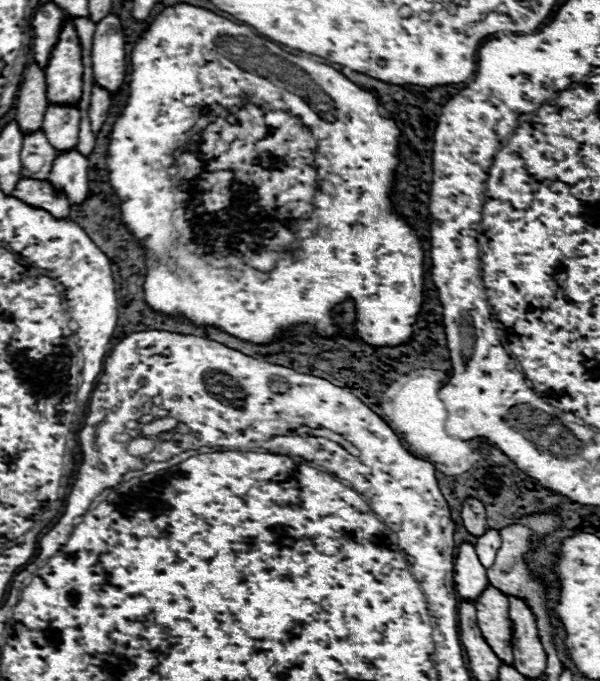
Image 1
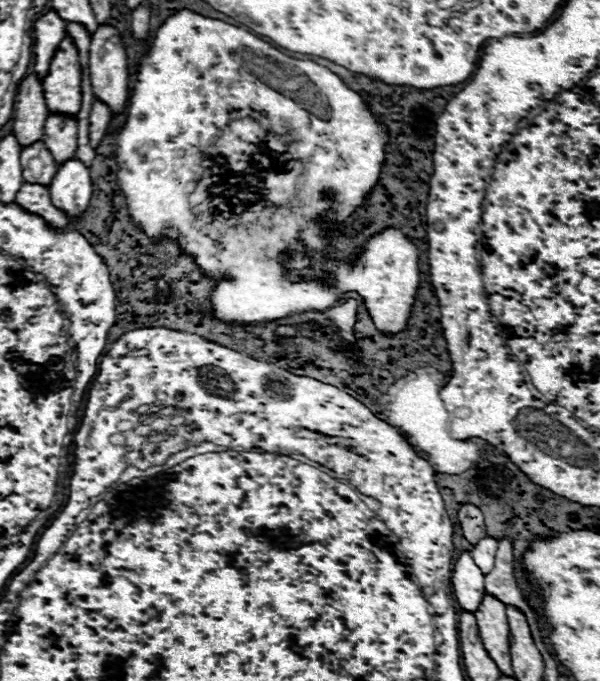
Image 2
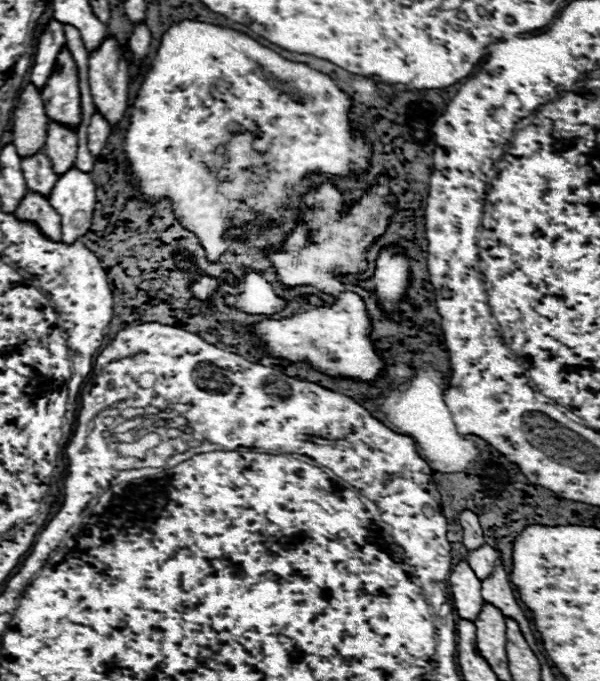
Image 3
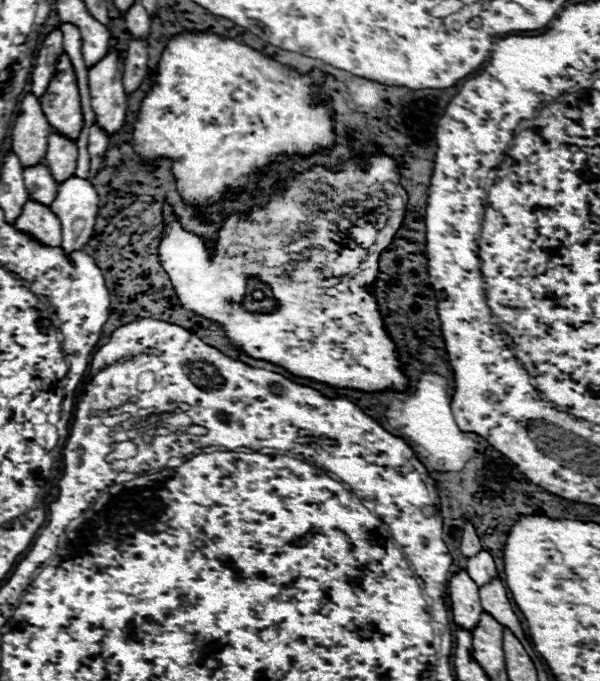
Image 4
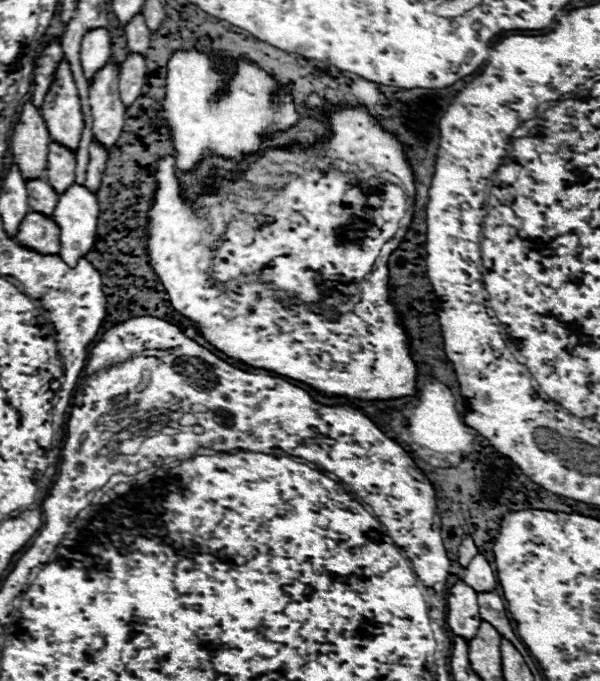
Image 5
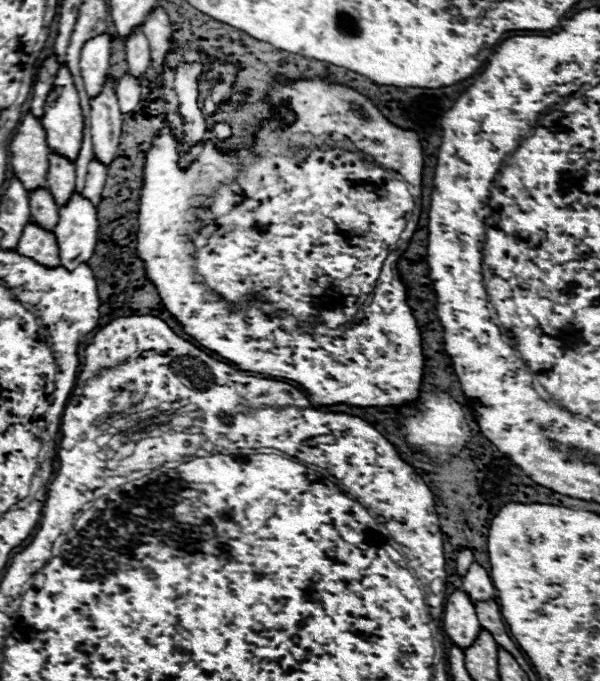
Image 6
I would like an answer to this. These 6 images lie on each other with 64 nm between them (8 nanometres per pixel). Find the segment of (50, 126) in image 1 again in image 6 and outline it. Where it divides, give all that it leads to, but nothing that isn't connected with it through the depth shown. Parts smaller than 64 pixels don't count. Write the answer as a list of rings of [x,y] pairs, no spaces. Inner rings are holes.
[[[52,150],[50,156],[48,156],[48,164],[50,166],[48,166],[46,186],[48,186],[48,190],[52,190],[52,196],[56,198],[56,204],[64,206],[64,202],[74,192],[74,180],[76,180],[74,162]]]

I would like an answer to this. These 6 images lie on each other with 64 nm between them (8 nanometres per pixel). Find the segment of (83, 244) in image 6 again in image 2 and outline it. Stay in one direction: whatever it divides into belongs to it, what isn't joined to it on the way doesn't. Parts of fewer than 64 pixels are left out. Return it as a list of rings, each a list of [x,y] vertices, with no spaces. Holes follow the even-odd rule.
[[[78,158],[58,164],[58,170],[50,182],[52,202],[56,202],[68,216],[78,216],[88,208],[92,198],[90,170]]]

